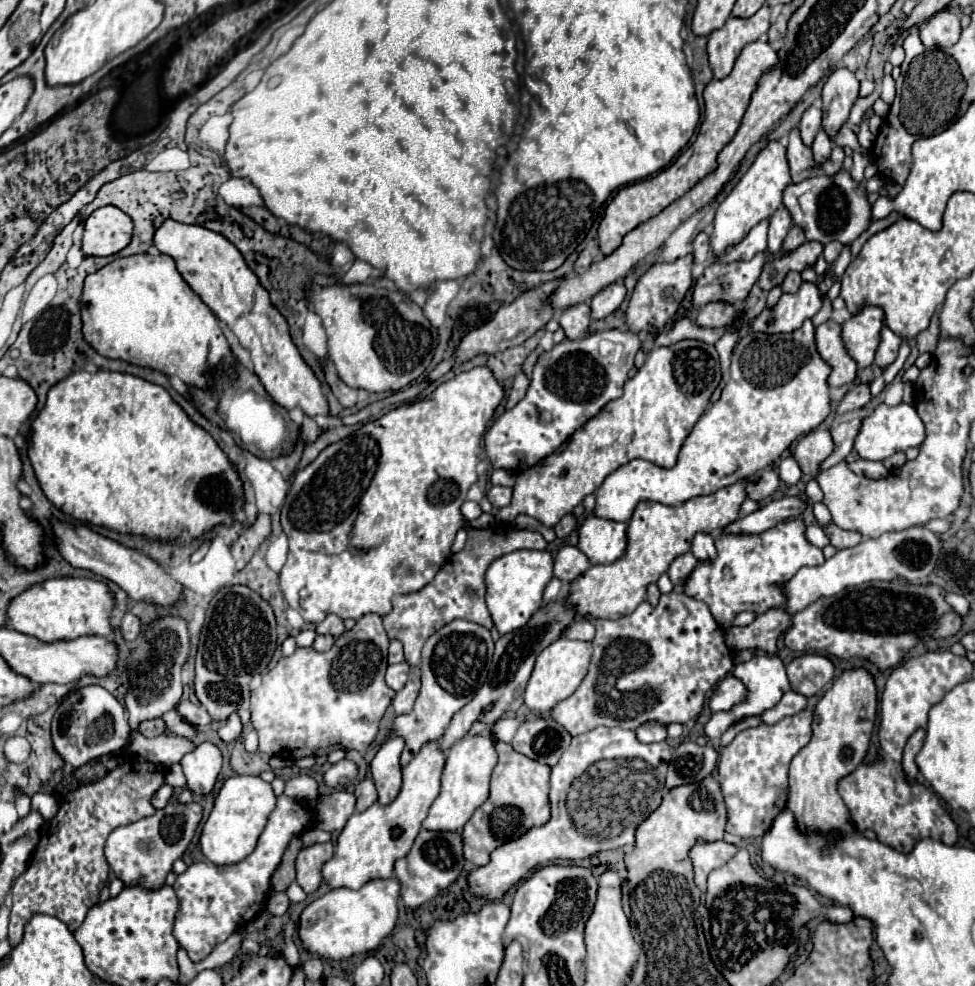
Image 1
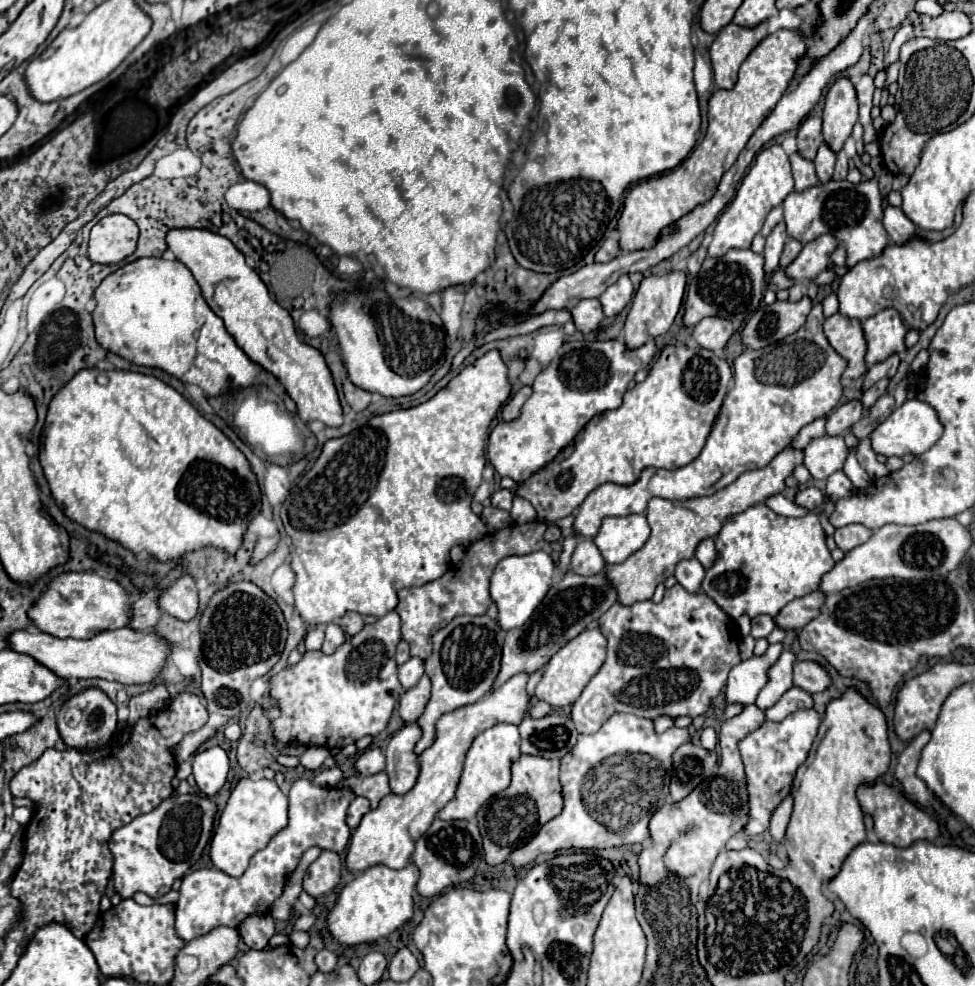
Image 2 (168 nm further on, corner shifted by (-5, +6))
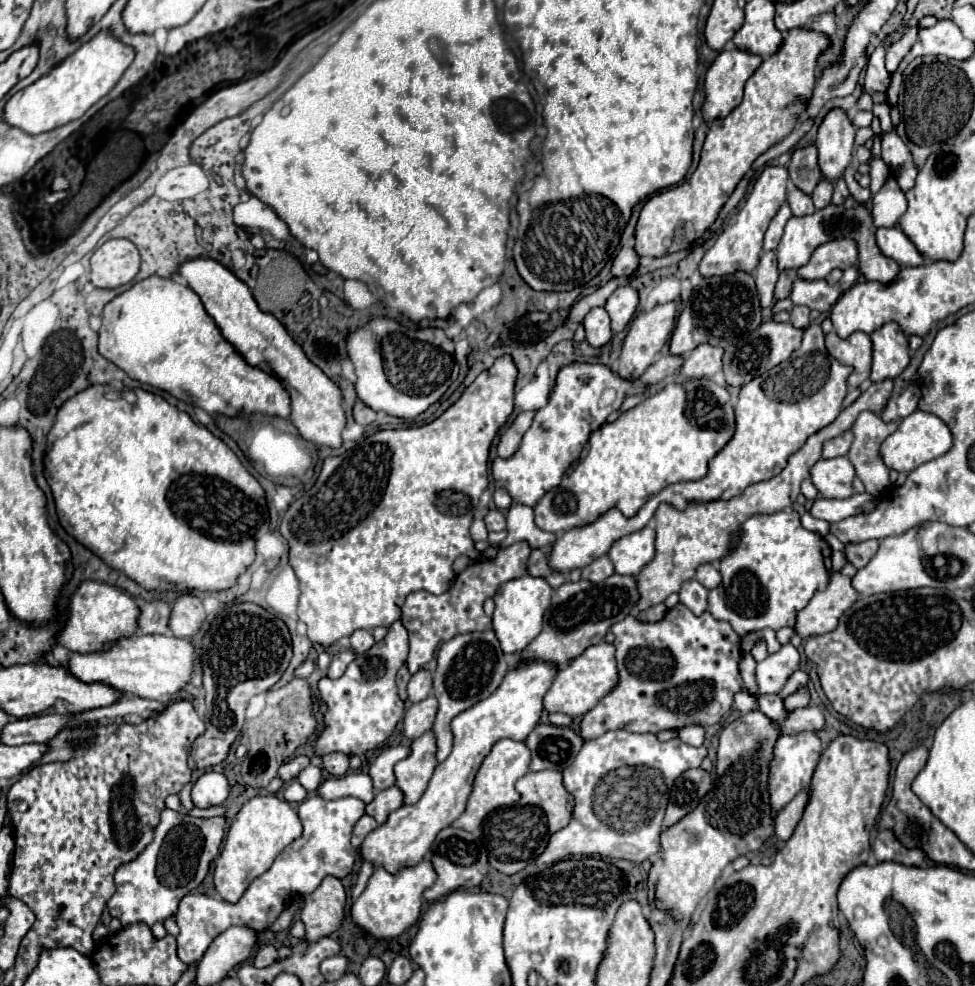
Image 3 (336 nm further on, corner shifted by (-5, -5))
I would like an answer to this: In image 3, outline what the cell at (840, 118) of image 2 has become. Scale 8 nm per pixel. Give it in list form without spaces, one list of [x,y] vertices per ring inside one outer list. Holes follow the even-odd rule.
[[[840,108],[828,112],[828,116],[818,128],[816,148],[818,148],[818,166],[824,180],[828,182],[840,180],[852,160],[854,150],[854,126],[848,120],[846,112],[842,112]]]

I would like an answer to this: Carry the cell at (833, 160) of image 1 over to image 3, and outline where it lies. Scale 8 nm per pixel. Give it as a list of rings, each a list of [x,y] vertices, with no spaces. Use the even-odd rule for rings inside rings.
[[[840,178],[838,182],[834,182],[834,196],[832,196],[832,204],[834,204],[834,206],[840,206],[840,204],[844,204],[846,198],[848,198],[848,188],[846,188],[846,182]]]

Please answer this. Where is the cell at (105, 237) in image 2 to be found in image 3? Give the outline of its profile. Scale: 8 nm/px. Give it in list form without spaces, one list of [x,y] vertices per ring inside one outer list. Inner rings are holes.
[[[108,240],[92,254],[90,282],[96,288],[120,288],[134,280],[140,268],[138,248],[128,240]]]

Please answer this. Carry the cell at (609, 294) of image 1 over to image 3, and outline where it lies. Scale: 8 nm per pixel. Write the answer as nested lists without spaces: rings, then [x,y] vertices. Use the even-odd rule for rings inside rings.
[[[628,284],[616,288],[606,302],[606,312],[610,314],[612,330],[622,332],[632,320],[636,308],[638,308],[638,290]]]

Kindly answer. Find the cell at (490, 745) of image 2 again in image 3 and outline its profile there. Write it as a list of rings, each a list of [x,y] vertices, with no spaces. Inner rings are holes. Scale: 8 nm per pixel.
[[[500,740],[492,746],[492,752],[484,758],[478,774],[476,774],[476,780],[474,780],[474,790],[470,794],[470,800],[468,800],[468,806],[464,810],[464,814],[454,820],[452,826],[456,828],[462,828],[462,830],[468,830],[468,832],[474,832],[480,822],[486,818],[488,812],[500,808],[500,806],[512,806],[520,800],[520,794],[516,792],[514,784],[518,778],[522,778],[530,768],[530,750],[526,746],[526,742],[516,742],[516,740]]]

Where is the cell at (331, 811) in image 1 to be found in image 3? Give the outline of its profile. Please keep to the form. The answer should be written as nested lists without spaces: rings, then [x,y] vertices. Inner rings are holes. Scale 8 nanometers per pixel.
[[[362,816],[362,818],[358,820],[358,824],[354,826],[352,846],[354,846],[354,848],[360,848],[362,842],[364,842],[364,838],[366,838],[366,834],[372,832],[372,830],[376,830],[376,828],[378,828],[378,822],[376,822],[372,816]]]

